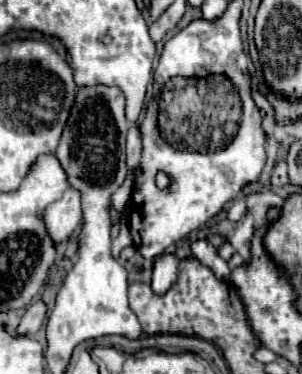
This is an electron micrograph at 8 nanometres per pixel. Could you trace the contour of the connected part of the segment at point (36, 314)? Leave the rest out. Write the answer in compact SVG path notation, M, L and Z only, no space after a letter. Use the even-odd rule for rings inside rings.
M35 302L33 306L29 306L29 310L25 312L25 316L21 318L19 326L17 326L17 336L25 336L25 334L35 334L45 318L45 310L47 306L43 302Z

